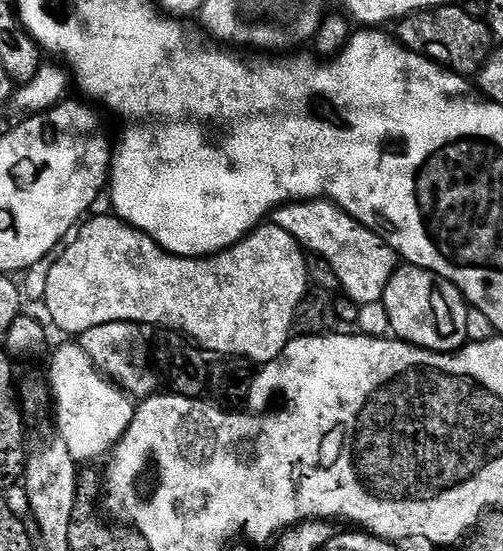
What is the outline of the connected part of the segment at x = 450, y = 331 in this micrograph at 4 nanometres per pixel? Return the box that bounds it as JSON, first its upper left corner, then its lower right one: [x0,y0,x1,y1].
[383,265,469,353]

